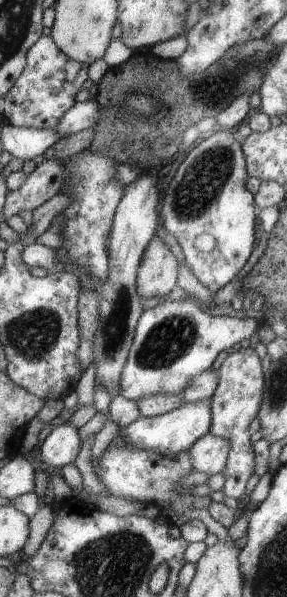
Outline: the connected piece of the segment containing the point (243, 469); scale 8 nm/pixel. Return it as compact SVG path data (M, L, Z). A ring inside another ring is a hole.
M253 347L241 348L224 358L217 370L217 375L218 382L210 397L209 432L214 436L222 436L230 442L228 458L221 470L224 484L220 490L224 496L237 499L244 492L246 481L254 470L253 443L250 441L248 424L256 417L260 398L262 398L263 370L261 358L256 356Z

